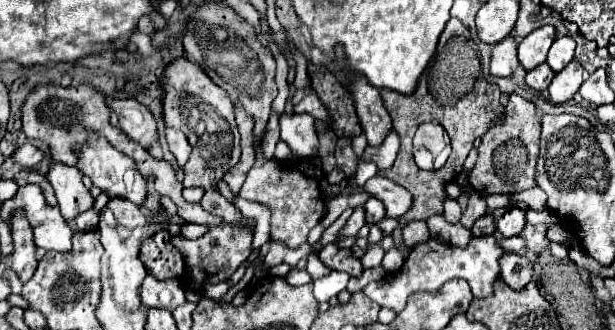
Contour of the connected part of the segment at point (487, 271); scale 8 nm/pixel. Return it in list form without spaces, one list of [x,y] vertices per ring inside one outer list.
[[[495,232],[491,236],[481,236],[481,238],[471,238],[469,244],[465,248],[459,248],[459,246],[451,246],[451,244],[445,244],[445,242],[439,242],[435,238],[429,238],[427,242],[421,242],[417,244],[411,252],[409,252],[409,258],[405,260],[405,264],[401,266],[401,270],[397,270],[395,274],[391,274],[391,280],[387,282],[387,278],[383,280],[375,280],[375,282],[369,282],[363,292],[373,300],[377,302],[379,306],[387,306],[395,312],[401,312],[407,304],[407,298],[409,294],[413,292],[435,292],[439,290],[447,280],[453,280],[453,278],[463,278],[469,282],[471,286],[471,292],[475,298],[487,298],[493,294],[493,284],[495,280],[499,278],[501,274],[501,268],[499,268],[499,258],[503,254],[507,254],[507,250],[503,250],[497,240],[501,238],[499,232]]]

